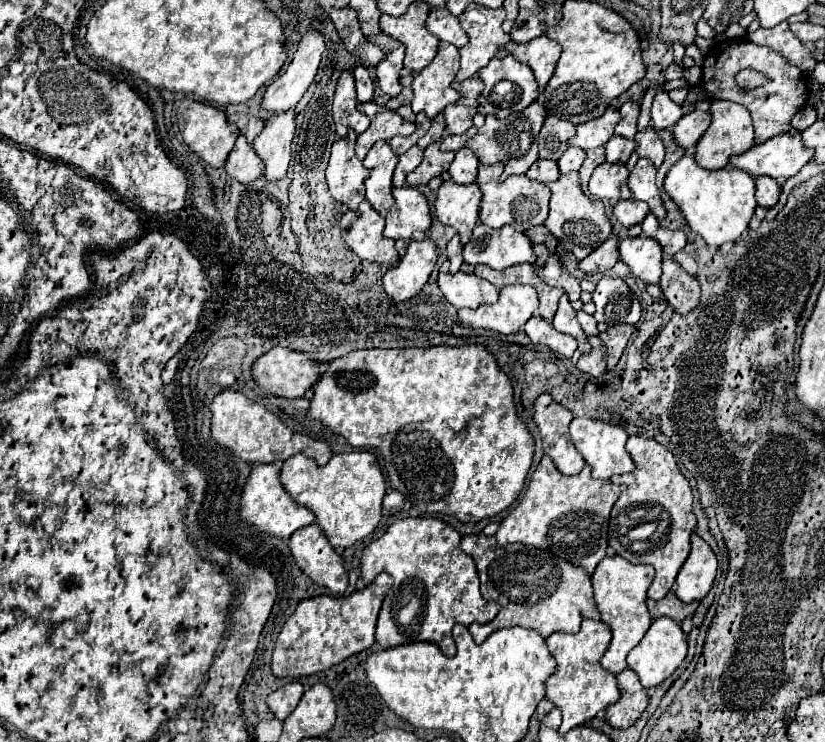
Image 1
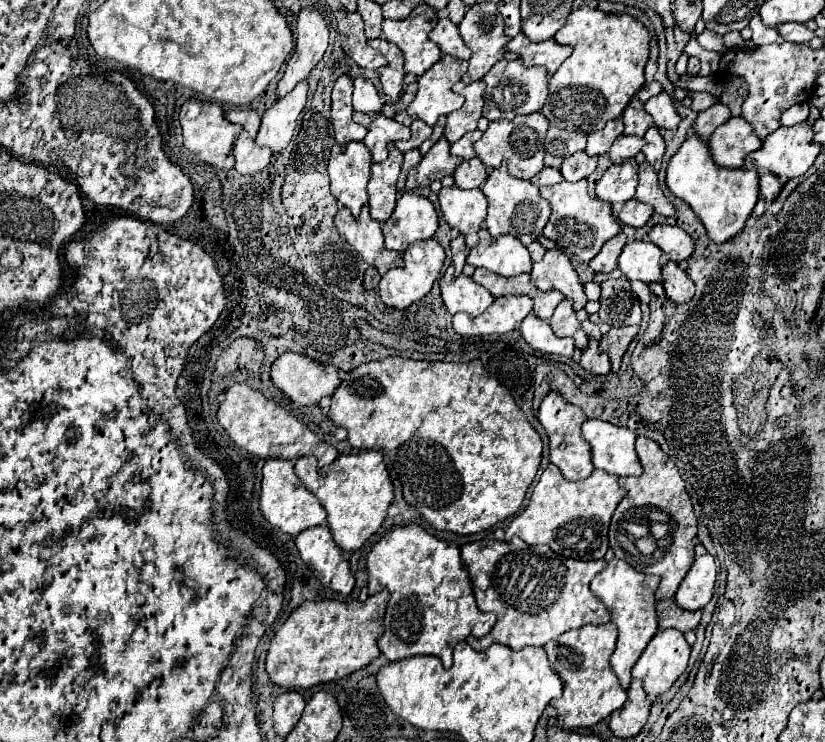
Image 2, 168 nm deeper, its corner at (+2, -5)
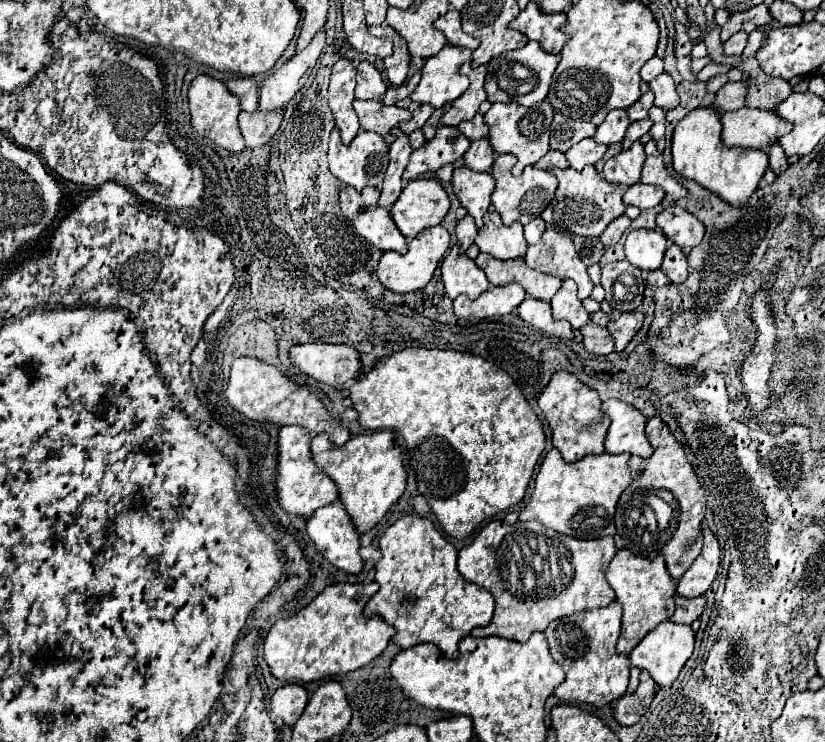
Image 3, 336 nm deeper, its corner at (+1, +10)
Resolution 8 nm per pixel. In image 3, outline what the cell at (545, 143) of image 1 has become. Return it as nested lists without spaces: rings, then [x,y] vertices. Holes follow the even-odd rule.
[[[554,115],[550,125],[550,149],[568,151],[574,143],[592,137],[596,127],[586,121],[576,121],[566,115]]]

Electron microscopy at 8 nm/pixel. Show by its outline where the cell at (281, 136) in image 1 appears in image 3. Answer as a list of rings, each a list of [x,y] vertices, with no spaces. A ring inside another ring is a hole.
[[[322,29],[302,53],[296,53],[288,63],[278,67],[270,77],[266,77],[262,81],[260,101],[258,101],[260,103],[258,109],[262,113],[286,109],[286,105],[292,101],[292,97],[304,87],[312,67],[318,61],[324,41],[326,41],[326,35]]]

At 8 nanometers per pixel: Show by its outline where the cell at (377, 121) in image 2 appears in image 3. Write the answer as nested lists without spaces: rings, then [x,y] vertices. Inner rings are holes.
[[[356,99],[354,109],[358,113],[362,129],[378,133],[386,143],[394,141],[394,137],[390,135],[392,127],[396,127],[402,121],[412,119],[412,113],[408,109],[400,109],[396,105],[388,107],[382,101],[358,101]]]

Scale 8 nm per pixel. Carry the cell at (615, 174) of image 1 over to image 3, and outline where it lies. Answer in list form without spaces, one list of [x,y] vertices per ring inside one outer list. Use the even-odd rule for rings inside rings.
[[[634,141],[628,151],[620,151],[604,163],[602,177],[610,183],[620,183],[622,187],[636,185],[640,181],[640,171],[644,163],[644,145]]]

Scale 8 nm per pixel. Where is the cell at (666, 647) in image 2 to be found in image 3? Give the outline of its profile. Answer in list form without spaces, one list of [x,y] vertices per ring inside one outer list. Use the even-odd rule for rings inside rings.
[[[664,621],[660,623],[656,629],[652,629],[642,641],[640,645],[630,653],[630,663],[638,669],[646,669],[650,673],[650,677],[660,685],[660,687],[668,687],[674,683],[674,679],[678,677],[680,669],[684,667],[684,663],[690,659],[694,651],[694,631],[690,629],[690,625],[680,625],[680,623],[672,623],[672,621]]]

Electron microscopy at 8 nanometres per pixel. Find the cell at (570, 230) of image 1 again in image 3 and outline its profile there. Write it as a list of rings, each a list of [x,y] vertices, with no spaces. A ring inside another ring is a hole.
[[[592,165],[584,167],[582,171],[576,171],[572,167],[552,169],[552,173],[558,179],[558,189],[552,203],[544,209],[542,219],[554,225],[556,229],[584,237],[600,237],[600,233],[608,227],[608,223],[626,211],[626,205],[622,203],[624,187],[604,181],[602,175],[598,175]]]

